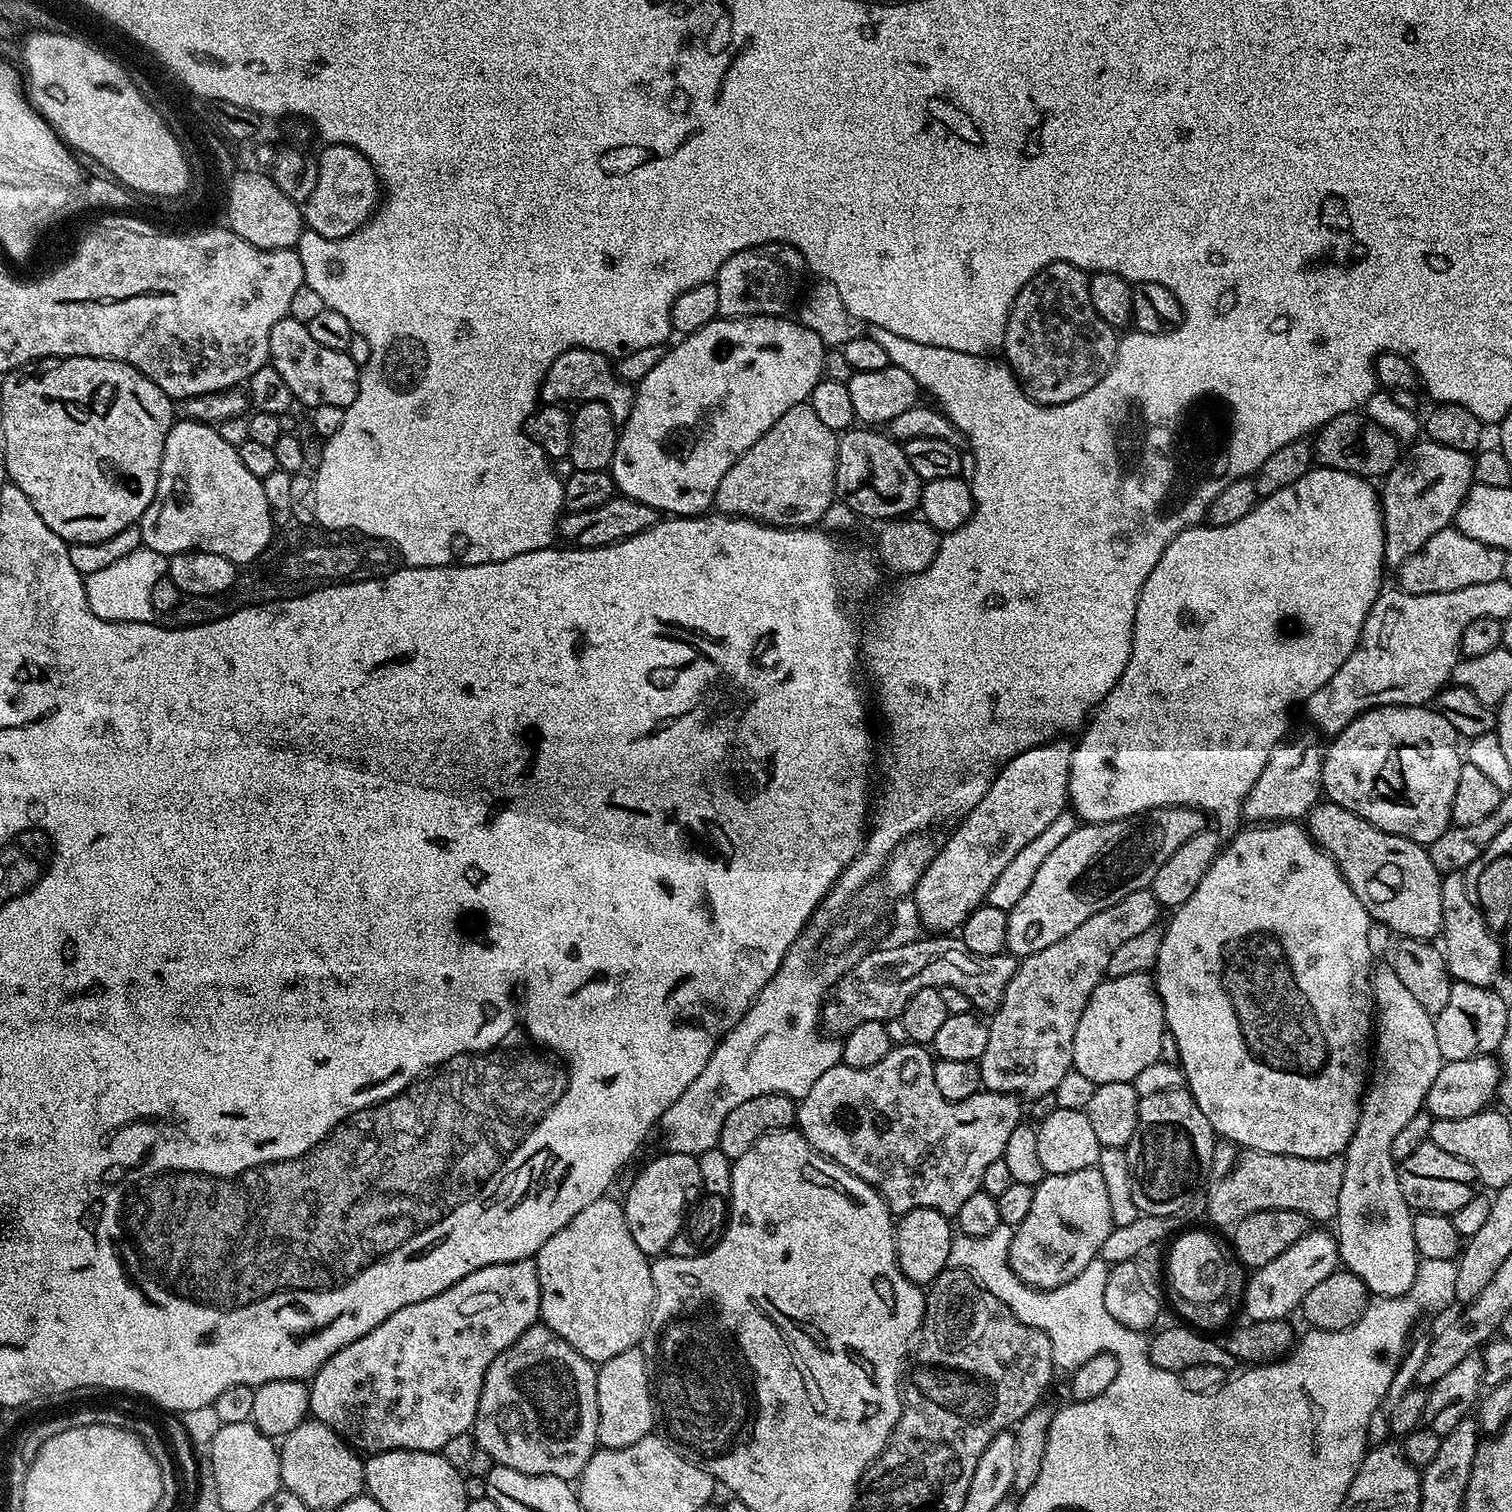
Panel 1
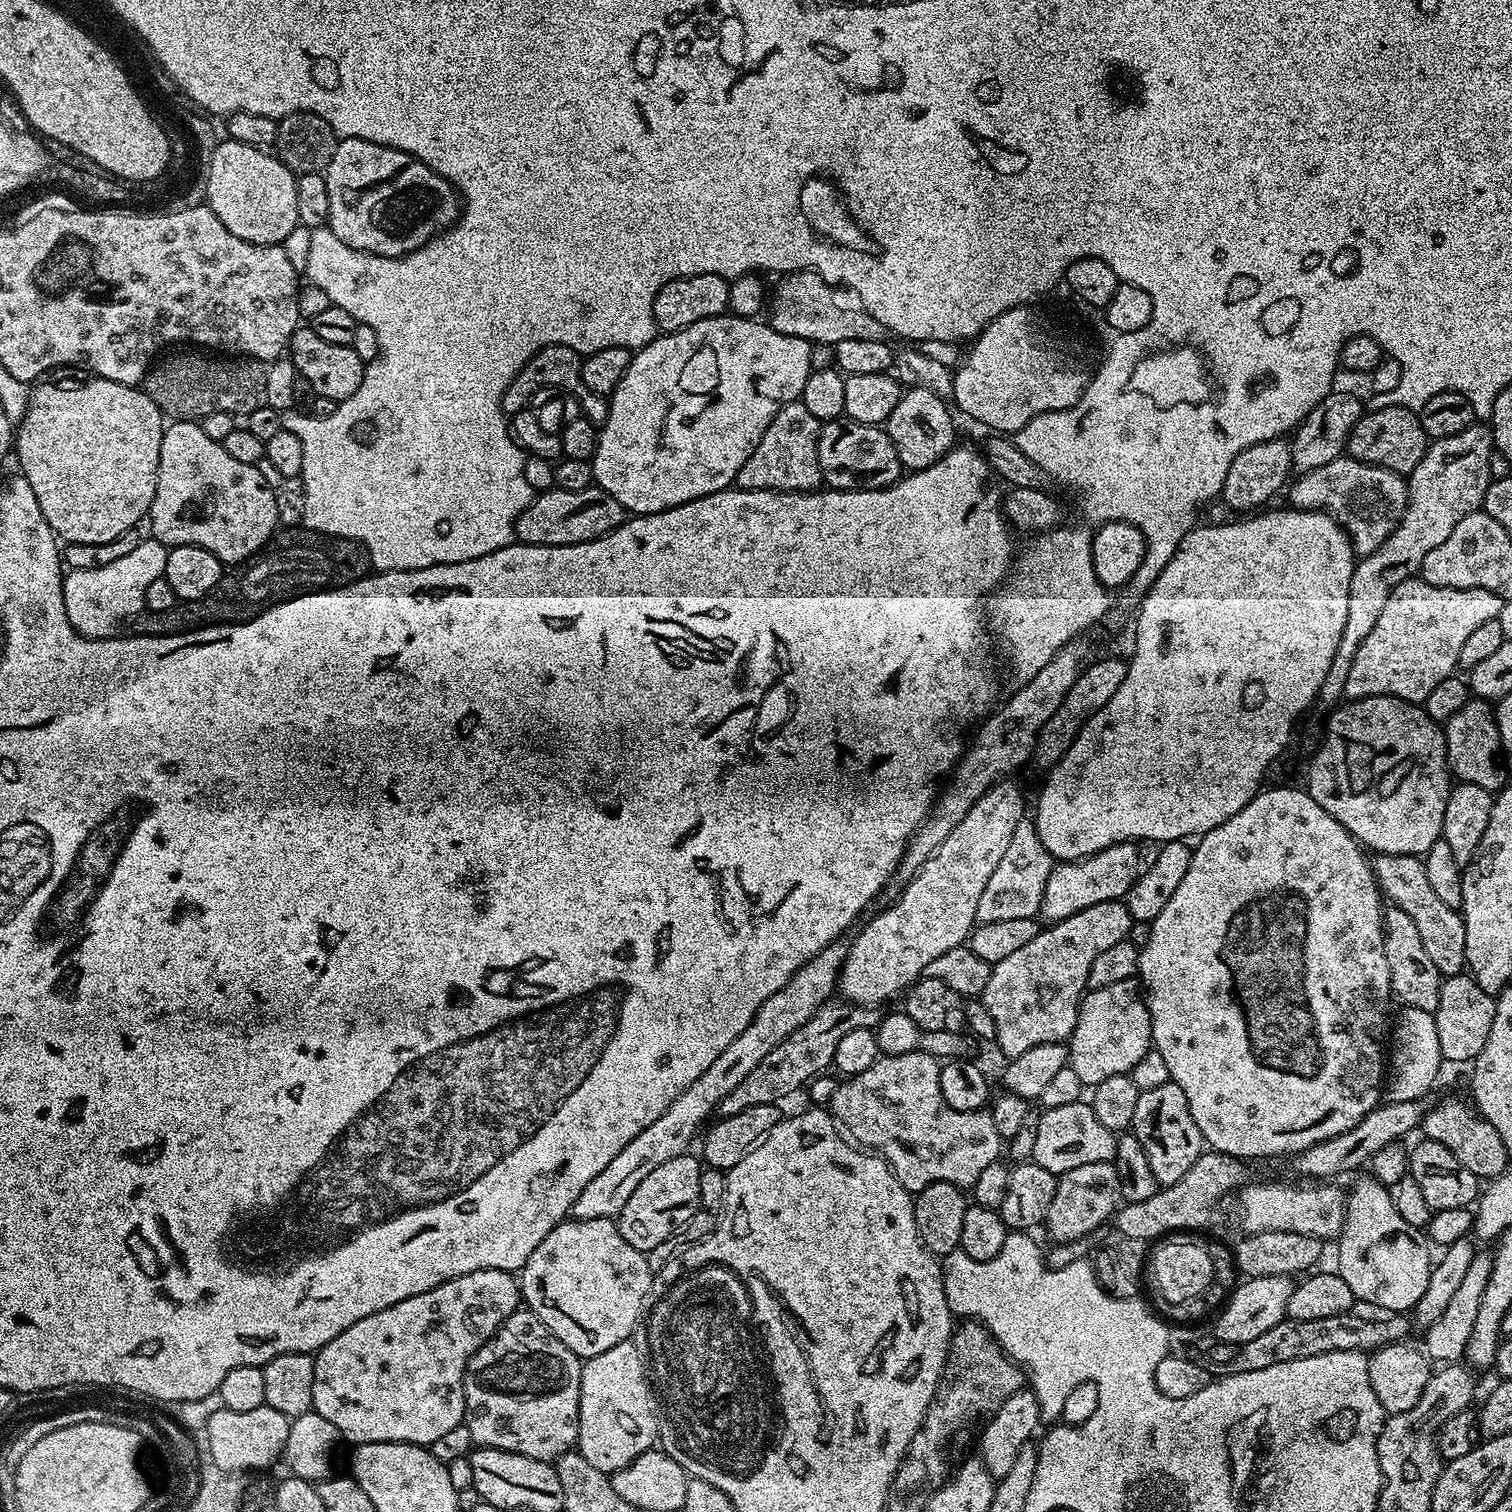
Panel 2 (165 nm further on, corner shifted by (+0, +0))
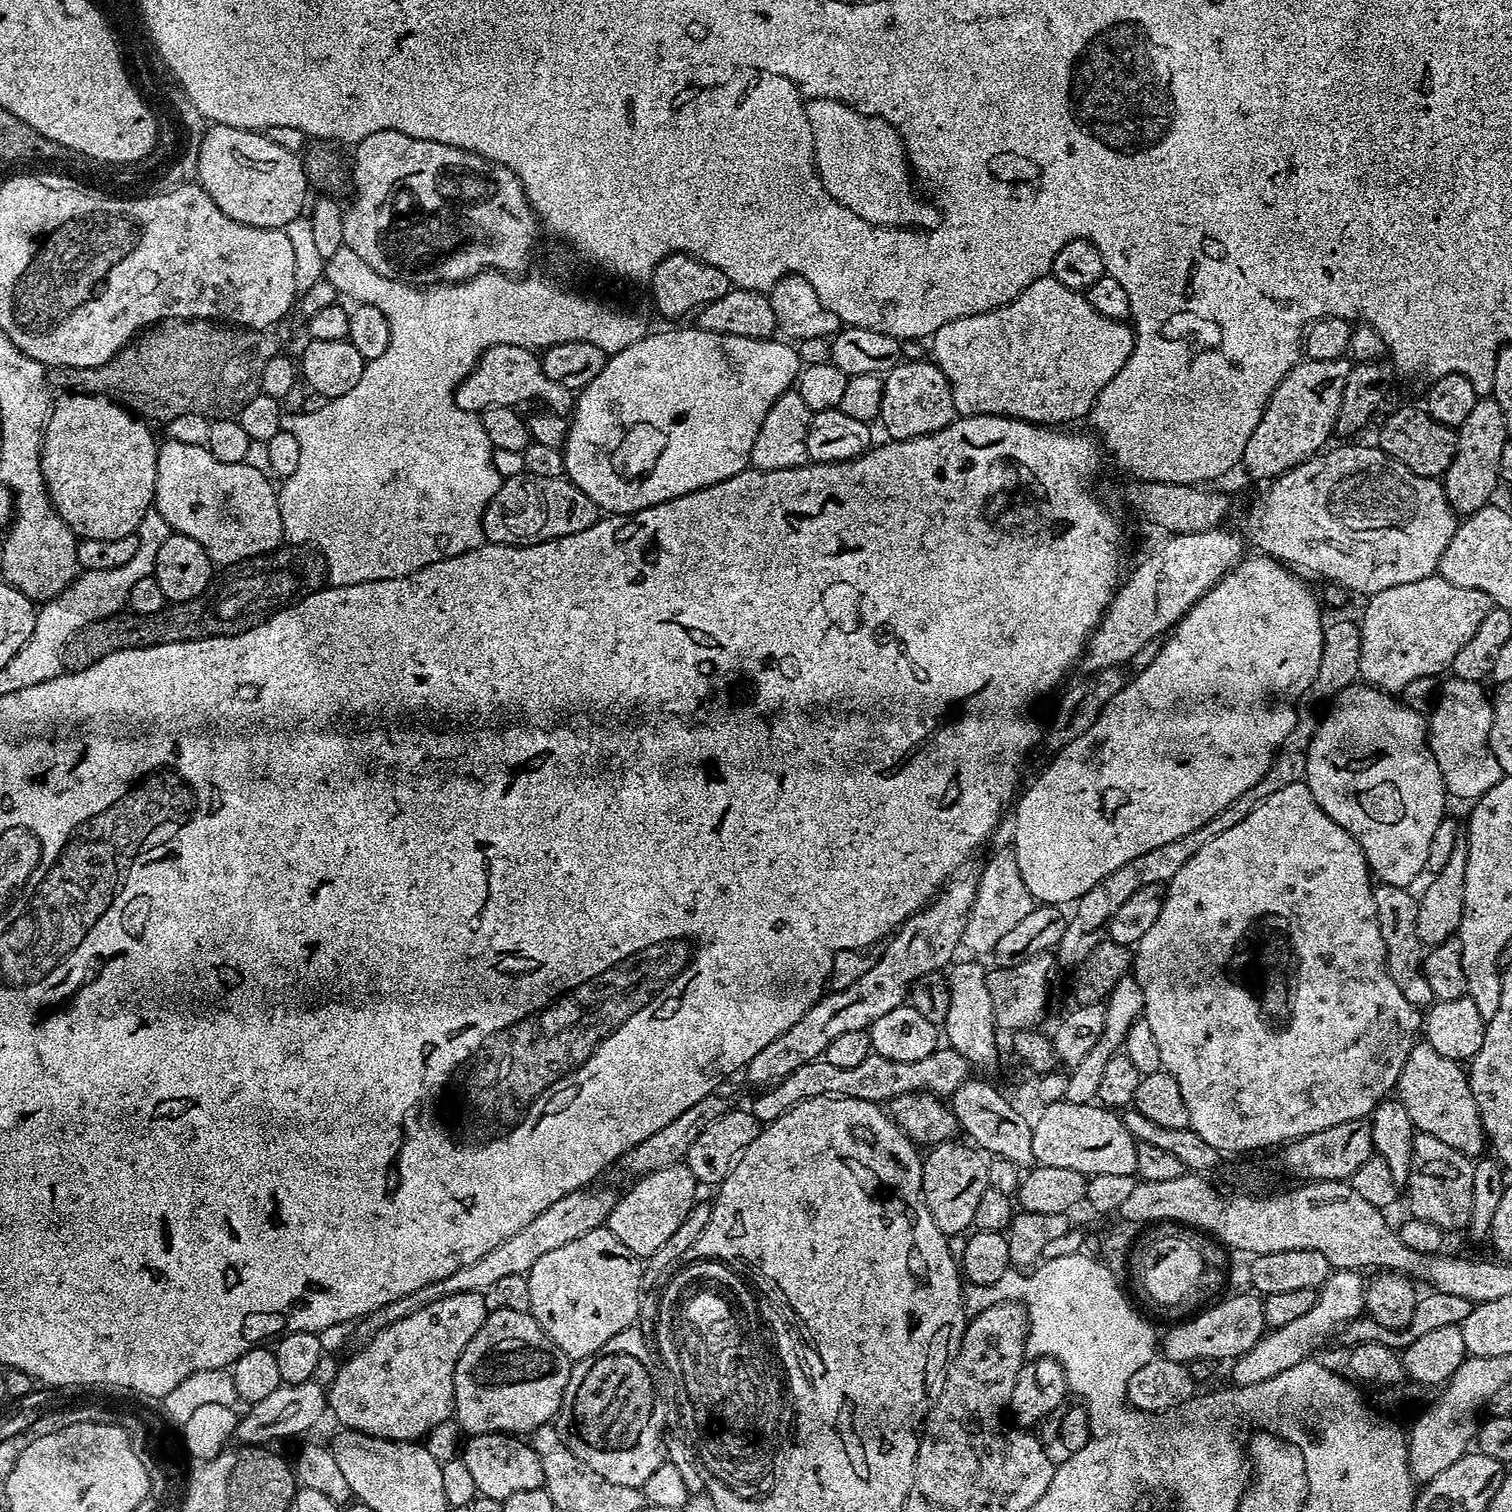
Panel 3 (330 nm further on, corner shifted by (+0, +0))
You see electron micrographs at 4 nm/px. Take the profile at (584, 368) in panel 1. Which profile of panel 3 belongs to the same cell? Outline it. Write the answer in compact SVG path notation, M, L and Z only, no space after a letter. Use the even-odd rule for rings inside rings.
M495 344L480 355L472 372L456 388L456 405L467 412L485 412L490 406L516 408L527 400L541 400L545 409L561 414L571 413L574 407L573 389L558 386L554 378L546 378L540 356L533 349L509 344Z

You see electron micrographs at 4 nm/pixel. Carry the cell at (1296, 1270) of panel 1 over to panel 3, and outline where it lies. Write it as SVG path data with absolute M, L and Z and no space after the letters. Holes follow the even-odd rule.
M1225 1295L1219 1302L1197 1311L1191 1318L1176 1322L1176 1325L1165 1336L1163 1333L1163 1359L1173 1360L1179 1364L1188 1364L1189 1361L1198 1358L1231 1362L1236 1357L1246 1354L1260 1341L1260 1337L1266 1331L1264 1301L1259 1295L1251 1295Z

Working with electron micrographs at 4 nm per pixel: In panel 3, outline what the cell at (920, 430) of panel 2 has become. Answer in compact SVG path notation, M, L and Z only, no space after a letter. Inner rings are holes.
M924 358L901 362L897 368L886 373L883 381L882 410L878 424L889 432L887 435L891 439L909 440L934 434L957 419L950 382L935 363Z

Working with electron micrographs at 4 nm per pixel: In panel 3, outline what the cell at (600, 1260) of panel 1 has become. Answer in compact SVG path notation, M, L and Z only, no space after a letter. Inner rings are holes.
M608 1227L595 1228L550 1254L542 1254L526 1274L528 1304L542 1330L573 1361L592 1356L614 1334L633 1327L640 1312L640 1279L644 1273L641 1257L636 1256Z

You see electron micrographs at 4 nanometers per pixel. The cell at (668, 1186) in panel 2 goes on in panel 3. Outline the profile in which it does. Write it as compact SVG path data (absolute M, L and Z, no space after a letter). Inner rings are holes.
M687 1163L666 1166L666 1170L654 1170L648 1176L639 1177L628 1193L621 1195L616 1201L614 1210L610 1210L610 1218L606 1227L636 1256L647 1258L669 1240L670 1234L686 1222L686 1214L690 1214L692 1205L697 1203L696 1188L698 1181L688 1169Z

